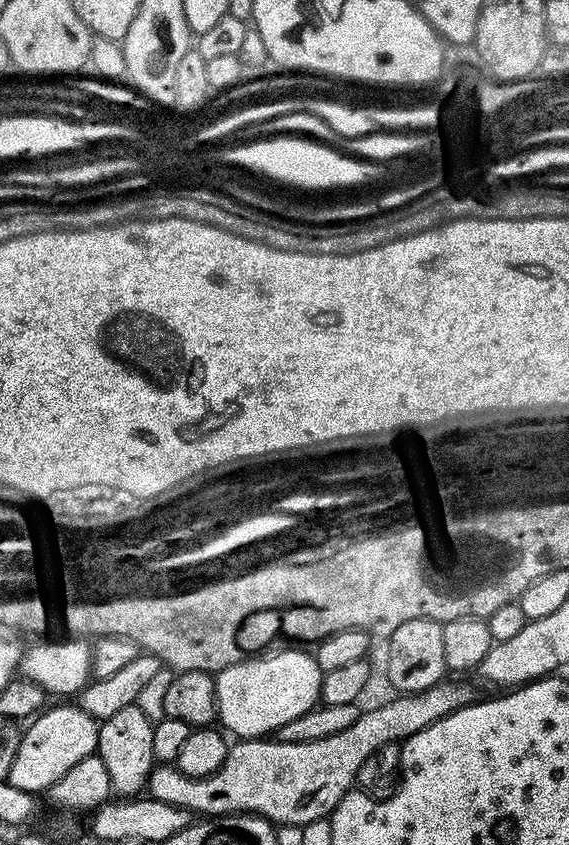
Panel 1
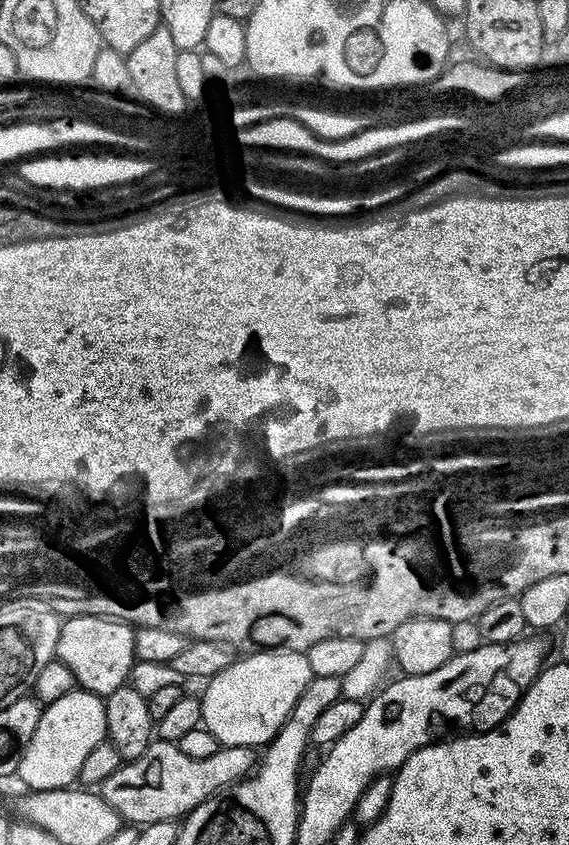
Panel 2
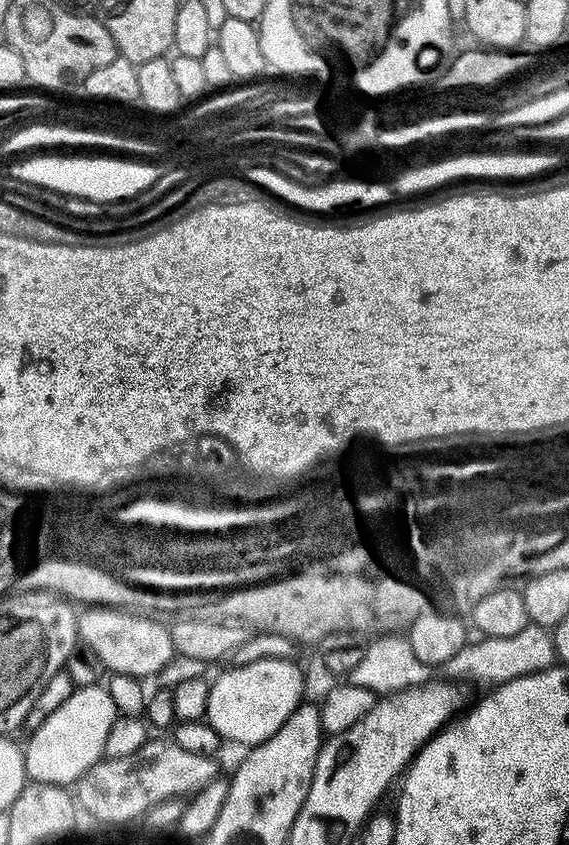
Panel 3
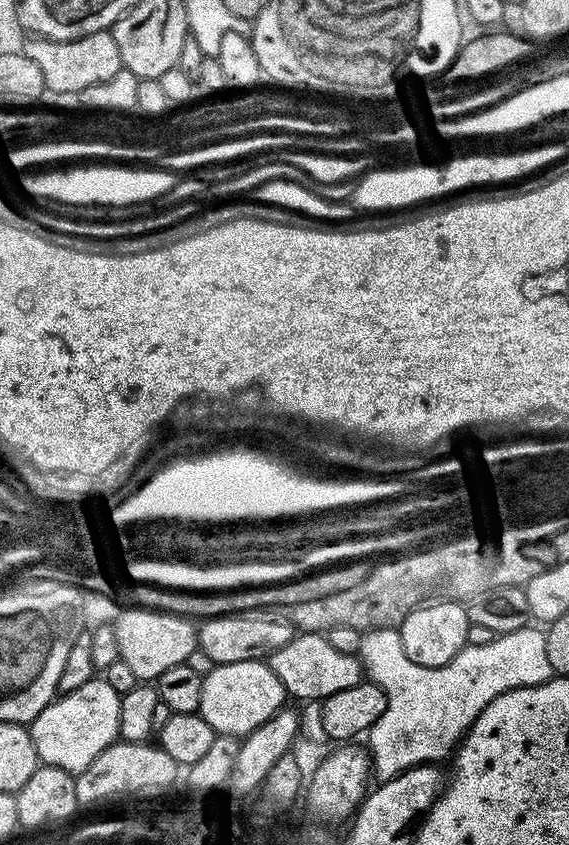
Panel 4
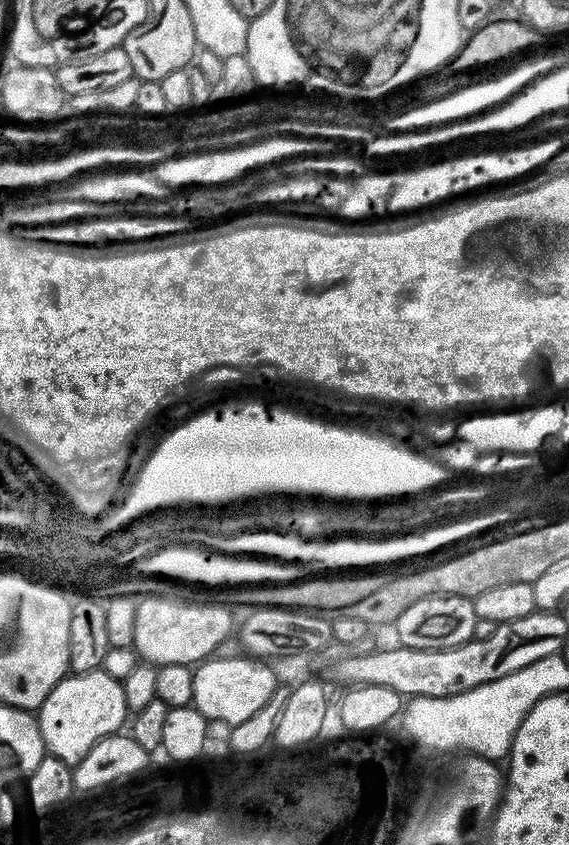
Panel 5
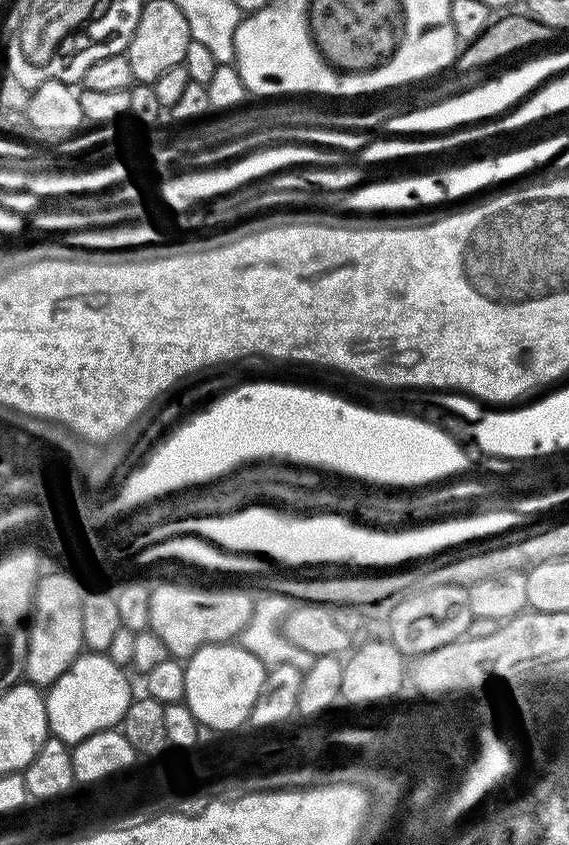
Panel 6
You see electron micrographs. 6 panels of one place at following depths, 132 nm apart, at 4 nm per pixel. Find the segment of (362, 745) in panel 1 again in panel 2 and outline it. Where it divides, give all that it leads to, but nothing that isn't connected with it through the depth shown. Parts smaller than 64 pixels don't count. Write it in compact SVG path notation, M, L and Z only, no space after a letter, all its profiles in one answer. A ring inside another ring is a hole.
M156 738L146 750L142 750L142 754L138 754L138 758L124 760L120 768L114 770L114 774L110 774L102 781L98 791L106 802L110 802L110 806L114 806L121 821L129 825L143 826L163 820L179 821L202 802L212 799L221 790L245 779L257 763L258 756L254 753L252 748L222 746L214 754L210 754L210 758L186 758L186 754L182 754L179 743Z

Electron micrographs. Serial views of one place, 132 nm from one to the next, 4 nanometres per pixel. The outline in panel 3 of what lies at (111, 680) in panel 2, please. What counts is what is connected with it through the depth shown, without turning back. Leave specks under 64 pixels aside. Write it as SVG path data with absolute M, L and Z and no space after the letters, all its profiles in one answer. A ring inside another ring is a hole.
M92 606L79 613L76 630L83 646L93 652L101 665L104 663L109 668L109 673L152 678L171 663L174 657L169 629L152 620L155 619L128 610Z

